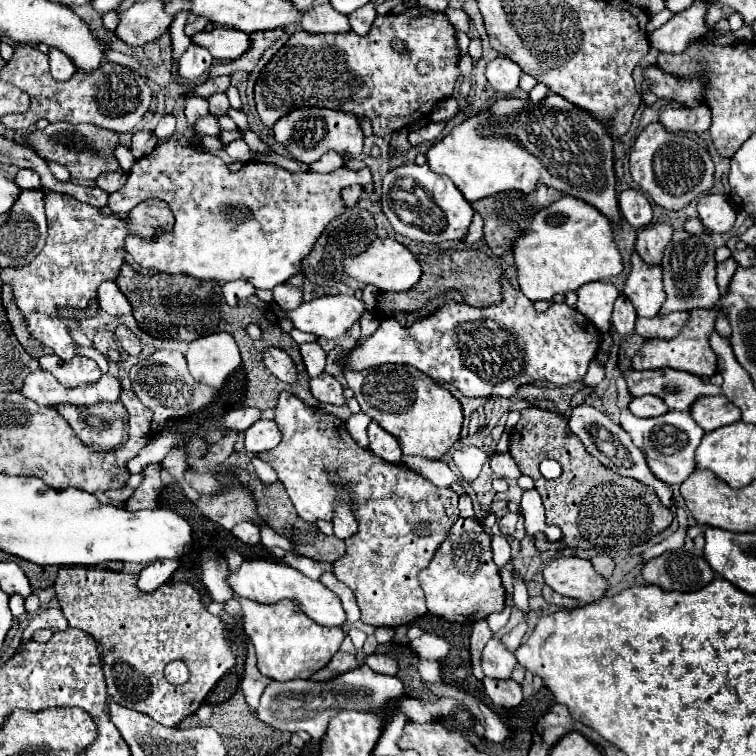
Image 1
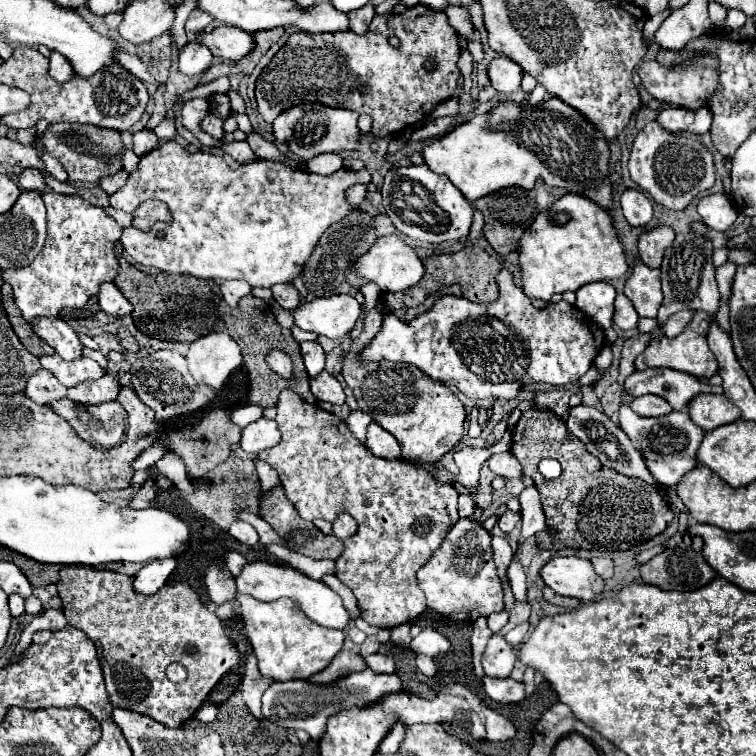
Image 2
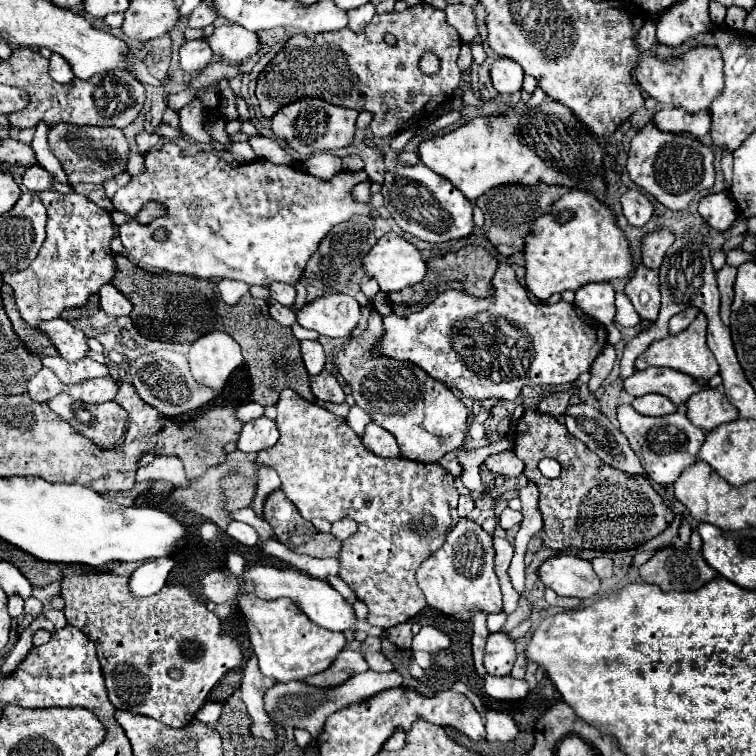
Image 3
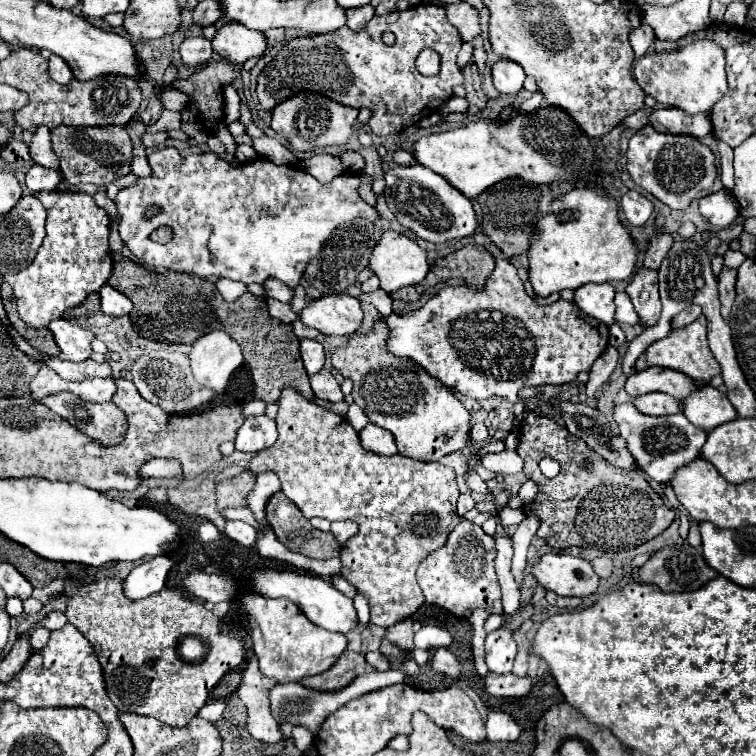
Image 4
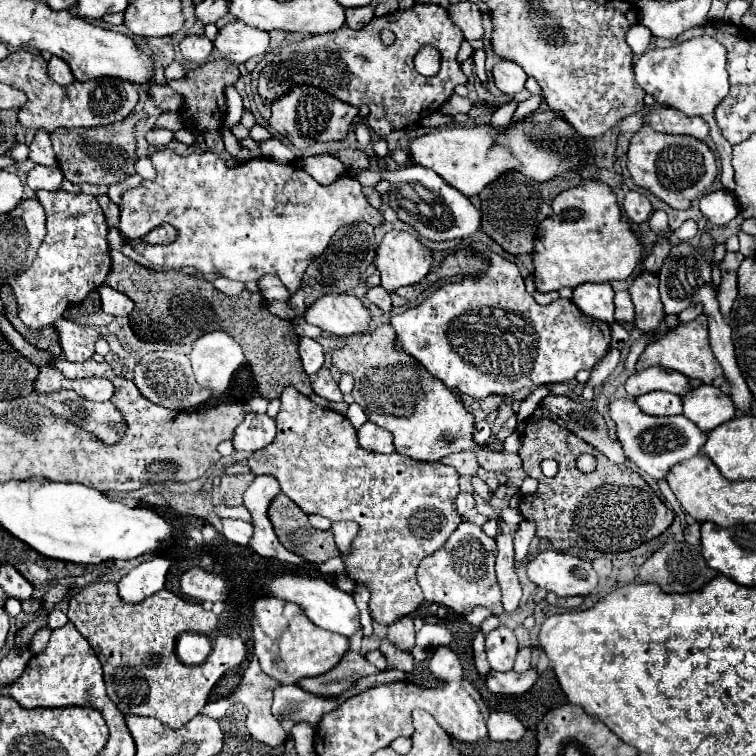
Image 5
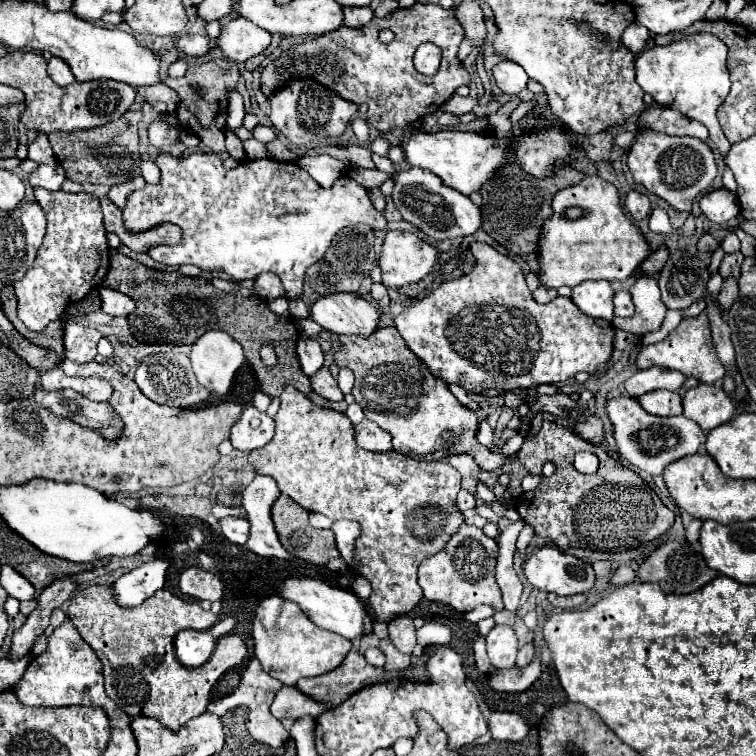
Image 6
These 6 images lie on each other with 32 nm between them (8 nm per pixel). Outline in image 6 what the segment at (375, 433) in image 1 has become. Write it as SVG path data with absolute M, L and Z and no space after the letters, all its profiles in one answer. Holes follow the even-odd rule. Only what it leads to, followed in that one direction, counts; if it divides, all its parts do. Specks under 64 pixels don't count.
M364 420L362 424L354 426L356 430L356 442L364 450L370 452L392 452L392 436L384 432L380 426L372 424L370 420Z

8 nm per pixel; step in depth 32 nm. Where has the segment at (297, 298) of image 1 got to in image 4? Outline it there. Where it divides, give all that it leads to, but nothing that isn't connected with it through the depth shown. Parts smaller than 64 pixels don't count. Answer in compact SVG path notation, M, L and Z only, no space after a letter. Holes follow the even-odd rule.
M268 280L268 284L264 284L264 288L266 288L268 298L274 298L274 300L278 300L278 302L290 304L292 298L294 298L294 290L288 288L286 284L280 284L278 280Z

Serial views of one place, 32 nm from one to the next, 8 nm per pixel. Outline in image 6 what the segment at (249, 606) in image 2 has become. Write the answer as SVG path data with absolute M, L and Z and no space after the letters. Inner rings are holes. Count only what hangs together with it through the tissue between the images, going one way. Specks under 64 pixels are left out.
M268 596L256 606L252 638L254 654L262 664L264 672L288 686L296 684L304 676L320 676L334 670L352 646L348 638L312 624L298 604L282 600L280 596Z

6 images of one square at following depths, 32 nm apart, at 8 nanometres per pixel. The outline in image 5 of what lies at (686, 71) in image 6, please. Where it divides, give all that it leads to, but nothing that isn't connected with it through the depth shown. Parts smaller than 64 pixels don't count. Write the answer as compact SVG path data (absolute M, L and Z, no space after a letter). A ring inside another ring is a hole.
M702 36L692 38L688 42L676 44L666 50L648 50L640 58L636 58L634 64L636 82L640 88L654 96L654 100L662 106L676 108L688 116L700 116L710 126L710 138L714 140L720 160L722 160L722 174L720 180L726 190L734 190L734 170L732 170L732 146L720 136L720 130L716 128L716 120L712 116L716 104L728 94L728 74L726 74L726 52L720 42L714 38Z

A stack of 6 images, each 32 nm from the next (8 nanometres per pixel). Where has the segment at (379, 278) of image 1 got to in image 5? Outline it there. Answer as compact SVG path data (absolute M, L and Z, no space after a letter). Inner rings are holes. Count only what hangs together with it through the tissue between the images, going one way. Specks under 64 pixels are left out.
M390 230L390 232L384 234L380 246L376 248L376 256L374 256L372 264L380 272L380 278L382 278L380 286L388 292L394 292L402 286L418 284L432 268L432 254L416 240L416 236L412 236L408 232Z

